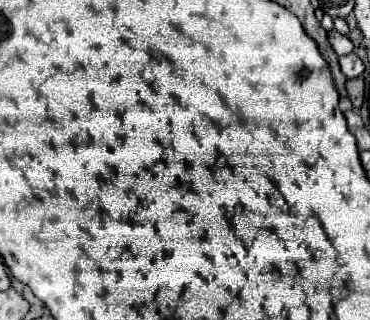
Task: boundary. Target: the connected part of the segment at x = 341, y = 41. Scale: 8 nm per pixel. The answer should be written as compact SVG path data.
M330 30L330 32L328 32L328 38L330 38L330 44L332 44L332 48L334 48L334 52L336 52L338 56L350 54L350 52L354 50L352 42L350 42L346 36L342 36L340 32L336 32L336 30Z

